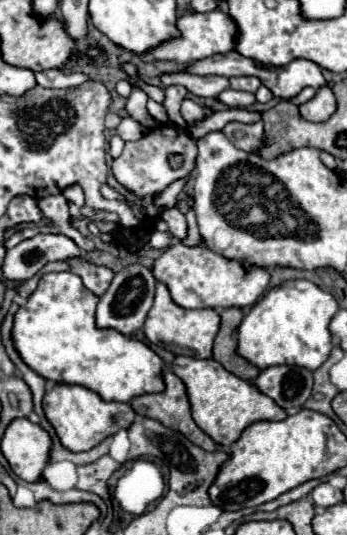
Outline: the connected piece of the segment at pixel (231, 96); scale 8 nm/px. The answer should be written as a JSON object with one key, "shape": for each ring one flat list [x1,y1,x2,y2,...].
{"shape":[[223,90,221,94,217,94,217,100,223,102,229,108,247,108,251,104,255,104,255,96,247,94,247,92,239,92,239,90]]}

